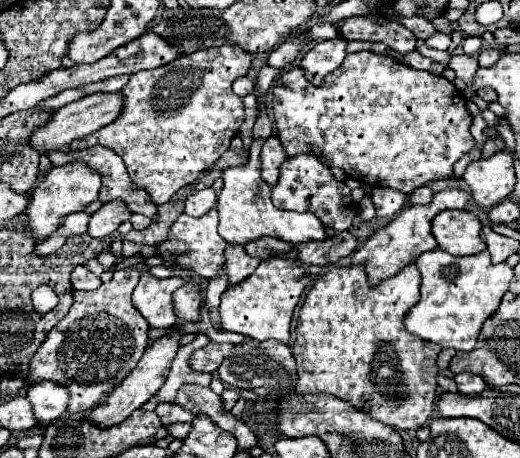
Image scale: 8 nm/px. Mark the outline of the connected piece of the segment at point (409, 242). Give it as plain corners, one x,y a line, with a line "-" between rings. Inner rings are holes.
445,190
445,192
435,194
433,200
425,206
409,206
407,210
401,210
387,226
373,232
373,236
365,242
365,246
361,246
359,250
353,252
351,266
363,266
371,286
379,284
381,280
395,276
413,258
421,256
423,252
437,248
437,242
431,234
433,218
443,210
463,210
465,204
467,204
467,198
469,198
469,194
463,192
463,190

